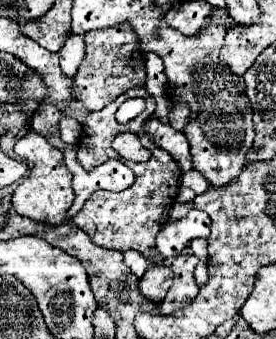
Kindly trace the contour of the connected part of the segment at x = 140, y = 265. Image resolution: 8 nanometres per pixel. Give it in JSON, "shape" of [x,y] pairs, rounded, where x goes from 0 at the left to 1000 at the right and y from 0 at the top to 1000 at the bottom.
{"shape":[[[493,737],[449,743],[449,773],[457,773],[457,785],[464,785],[500,820],[507,820],[507,814],[522,808],[522,796],[536,791],[536,767],[514,761],[514,749],[500,749]]]}

